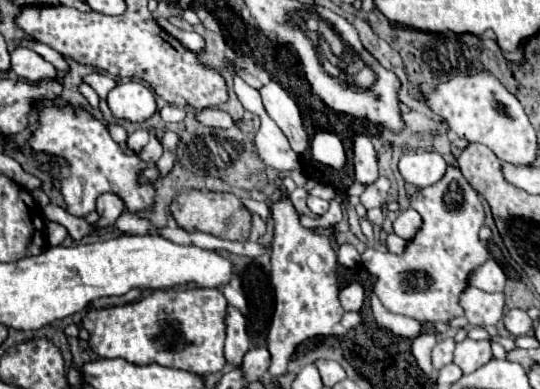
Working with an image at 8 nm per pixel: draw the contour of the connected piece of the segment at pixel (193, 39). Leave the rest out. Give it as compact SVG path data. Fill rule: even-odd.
M159 17L157 23L159 23L169 35L173 35L175 39L179 39L187 49L191 49L191 51L195 51L195 53L199 53L199 51L203 49L203 37L197 35L195 31L181 31L181 29L173 27L173 25L171 25L167 19L163 19L163 17Z

